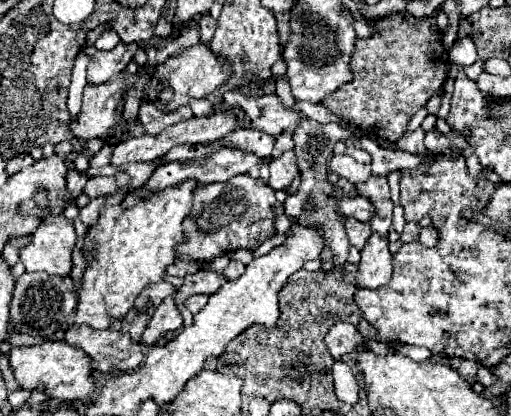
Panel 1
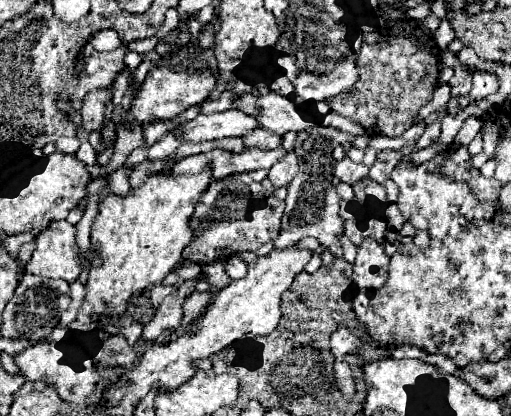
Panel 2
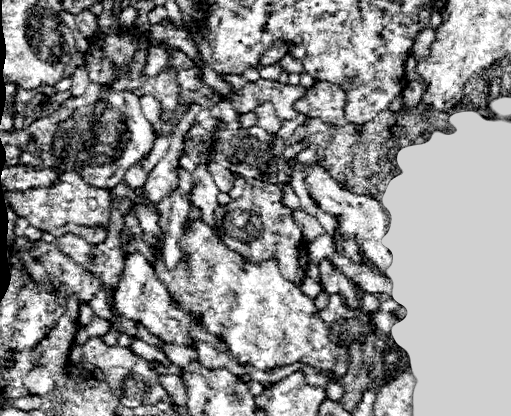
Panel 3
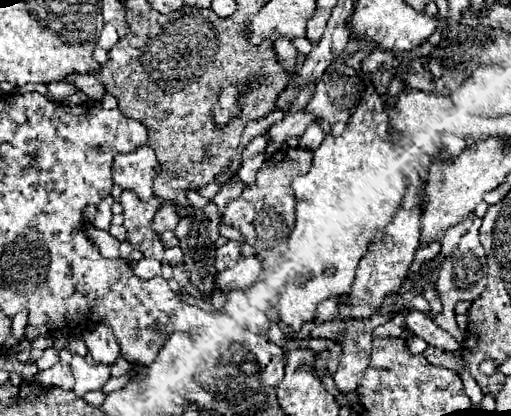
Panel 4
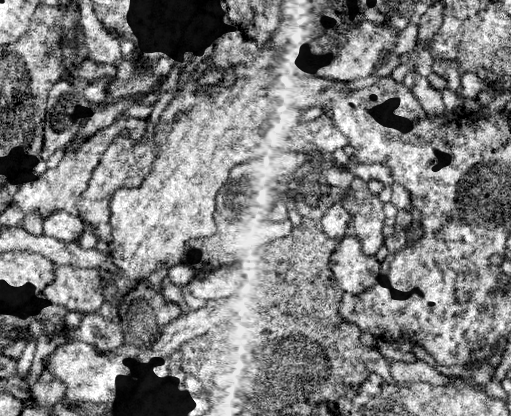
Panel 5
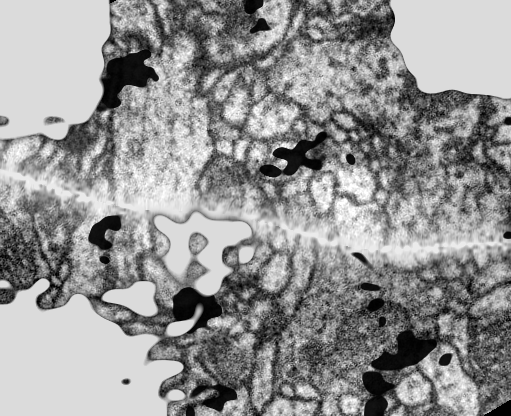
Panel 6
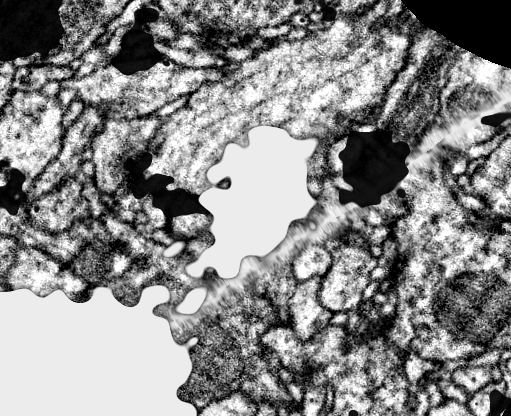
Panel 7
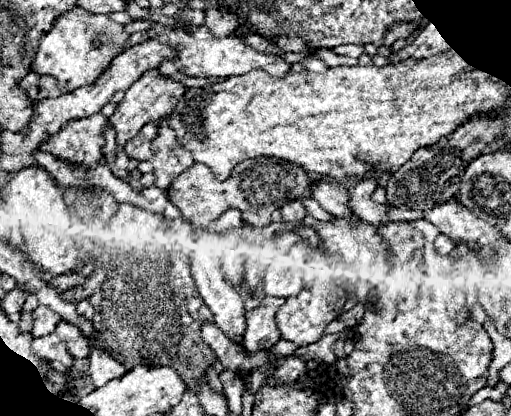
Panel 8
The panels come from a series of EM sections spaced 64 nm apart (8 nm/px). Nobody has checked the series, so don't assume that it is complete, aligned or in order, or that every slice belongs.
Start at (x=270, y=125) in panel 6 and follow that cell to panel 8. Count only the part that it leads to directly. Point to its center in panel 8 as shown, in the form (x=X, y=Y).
(x=364, y=252)

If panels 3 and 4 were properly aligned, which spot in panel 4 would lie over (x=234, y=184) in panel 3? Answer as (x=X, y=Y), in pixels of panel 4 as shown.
(x=233, y=240)

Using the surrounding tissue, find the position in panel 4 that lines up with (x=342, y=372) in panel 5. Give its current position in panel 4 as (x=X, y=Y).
(x=131, y=62)

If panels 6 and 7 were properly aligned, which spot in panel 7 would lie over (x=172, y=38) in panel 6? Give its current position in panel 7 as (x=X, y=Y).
(x=357, y=66)

